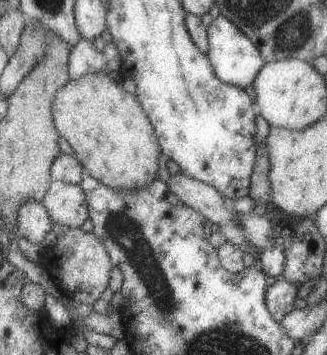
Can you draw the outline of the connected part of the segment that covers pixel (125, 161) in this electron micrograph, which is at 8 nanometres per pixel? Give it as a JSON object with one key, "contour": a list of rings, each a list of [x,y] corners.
{"contour":[[[107,72],[70,80],[56,92],[53,120],[59,135],[73,147],[84,175],[95,177],[114,191],[129,192],[159,179],[158,155],[162,151],[144,108],[120,84],[110,79]]]}

